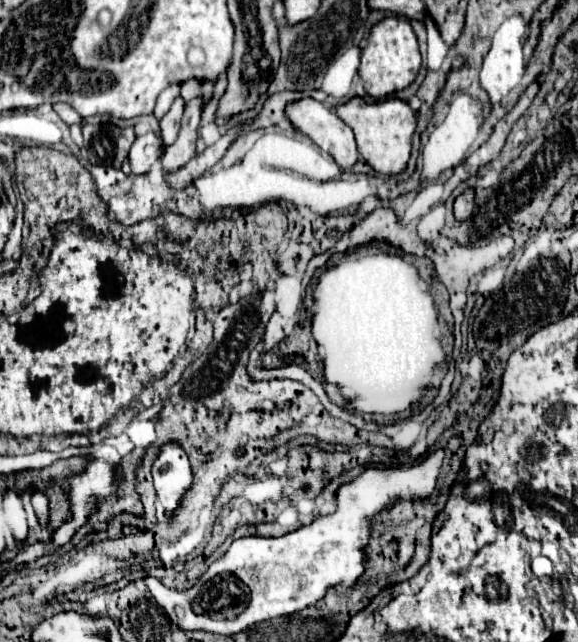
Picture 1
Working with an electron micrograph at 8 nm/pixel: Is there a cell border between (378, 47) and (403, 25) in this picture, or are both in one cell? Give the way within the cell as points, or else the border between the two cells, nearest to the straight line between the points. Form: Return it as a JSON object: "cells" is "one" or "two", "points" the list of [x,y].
{"cells":"one","points":[[390,36]]}

